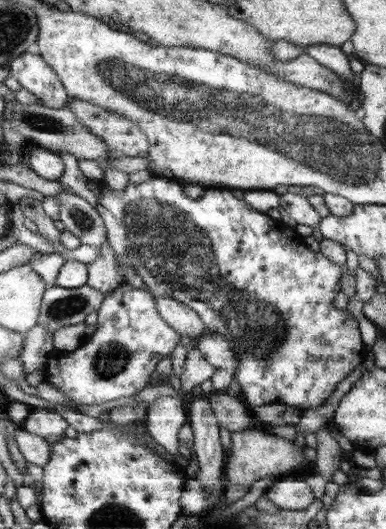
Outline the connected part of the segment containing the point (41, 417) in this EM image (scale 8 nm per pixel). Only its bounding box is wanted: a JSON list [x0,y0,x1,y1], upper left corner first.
[21,407,68,437]

